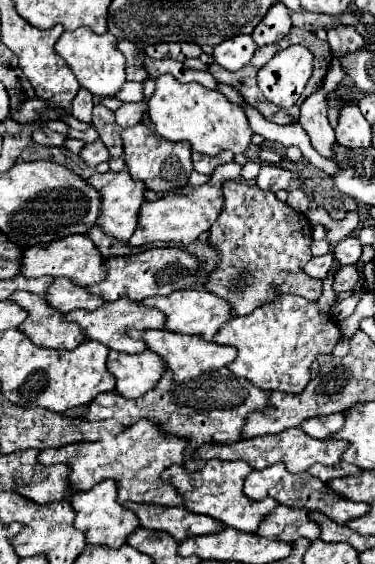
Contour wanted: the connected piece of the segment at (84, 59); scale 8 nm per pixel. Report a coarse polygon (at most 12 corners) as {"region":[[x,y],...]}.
{"region":[[63,32],[55,52],[99,98],[125,82],[111,32]]}

